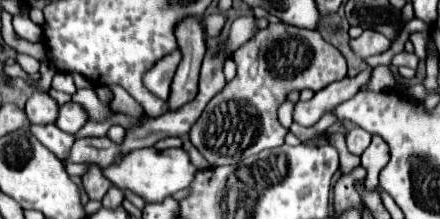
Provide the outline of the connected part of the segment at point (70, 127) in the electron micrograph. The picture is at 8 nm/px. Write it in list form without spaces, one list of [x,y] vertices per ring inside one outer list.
[[[66,102],[60,106],[58,118],[54,124],[68,134],[76,134],[86,124],[86,120],[88,120],[86,112],[76,102]]]

